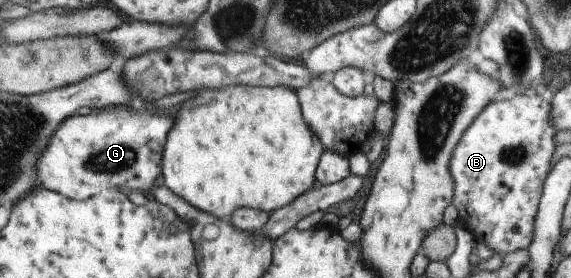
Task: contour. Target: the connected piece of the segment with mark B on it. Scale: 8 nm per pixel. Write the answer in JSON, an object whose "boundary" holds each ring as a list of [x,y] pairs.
{"boundary":[[[547,94],[514,95],[488,103],[471,125],[463,131],[451,159],[447,163],[453,195],[451,205],[457,210],[453,226],[461,224],[472,233],[474,241],[487,245],[495,255],[503,256],[519,249],[526,250],[531,243],[537,203],[541,197],[543,181],[553,167],[551,155],[555,151],[555,127],[549,121],[550,98]]]}

